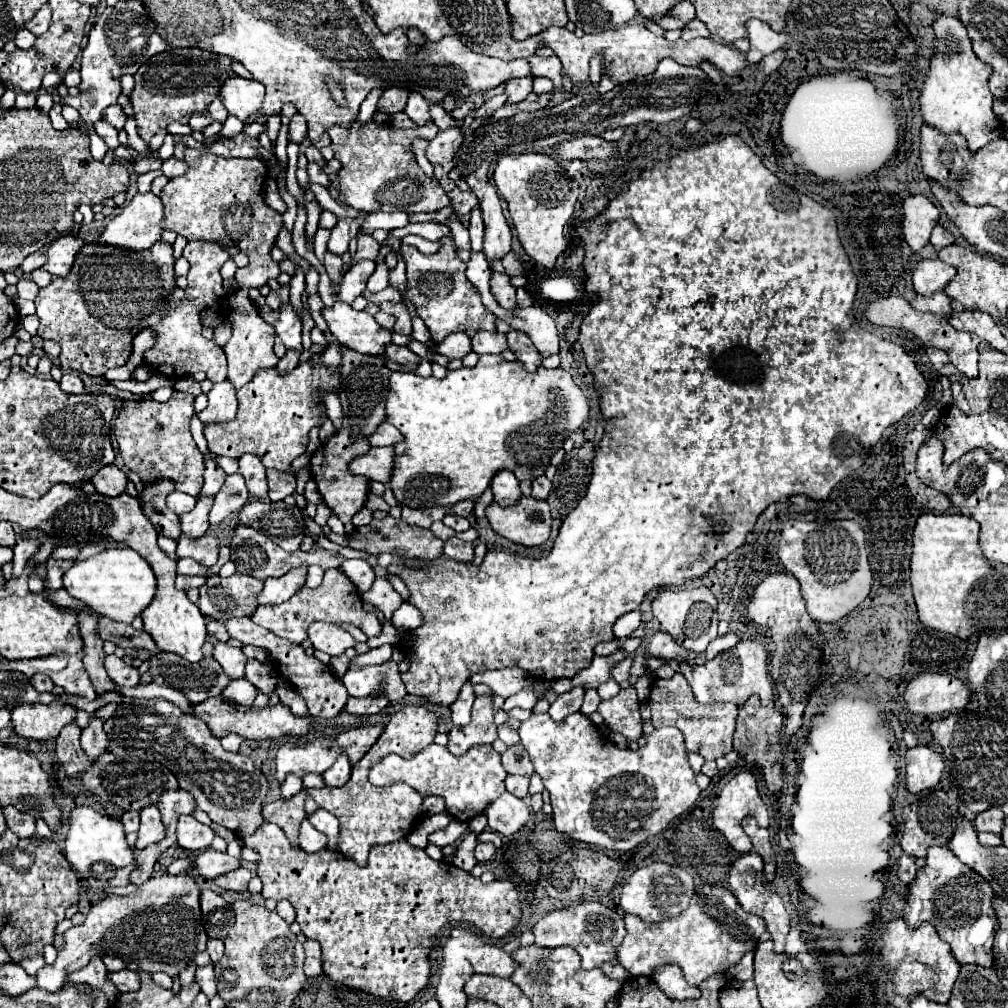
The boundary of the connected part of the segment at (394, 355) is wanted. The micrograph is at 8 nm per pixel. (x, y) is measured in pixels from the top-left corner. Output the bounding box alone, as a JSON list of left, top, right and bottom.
[386,344,420,370]

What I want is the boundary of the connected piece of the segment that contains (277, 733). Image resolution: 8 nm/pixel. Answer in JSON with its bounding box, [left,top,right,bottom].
[194,696,312,740]

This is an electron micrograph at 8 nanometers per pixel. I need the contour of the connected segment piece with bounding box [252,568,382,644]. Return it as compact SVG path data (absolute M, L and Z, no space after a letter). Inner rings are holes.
M330 568L326 570L324 574L324 580L318 588L308 588L308 586L302 586L286 604L280 604L280 606L270 606L266 610L256 610L252 614L252 620L274 632L276 636L280 638L286 638L290 642L296 642L300 644L304 638L306 638L306 628L308 624L314 621L323 621L328 623L338 622L350 622L354 626L358 626L368 638L372 636L380 636L382 632L382 624L380 620L376 618L374 612L364 612L362 610L362 600L358 596L358 590L356 586L338 570L338 568Z

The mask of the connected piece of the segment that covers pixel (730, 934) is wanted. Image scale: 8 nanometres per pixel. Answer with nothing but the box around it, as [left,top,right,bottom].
[618,886,766,986]

